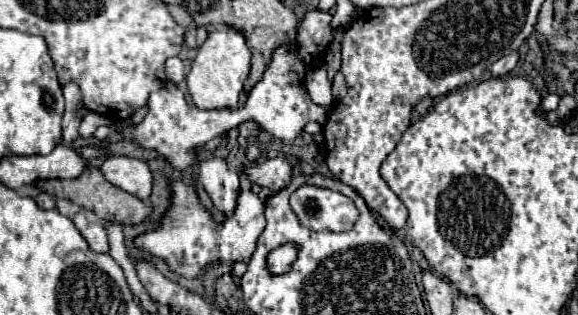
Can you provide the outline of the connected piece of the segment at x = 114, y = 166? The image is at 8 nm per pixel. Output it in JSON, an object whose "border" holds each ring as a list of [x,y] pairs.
{"border":[[[111,157],[101,165],[101,171],[109,183],[139,197],[149,199],[153,187],[153,173],[149,165],[133,157]]]}

